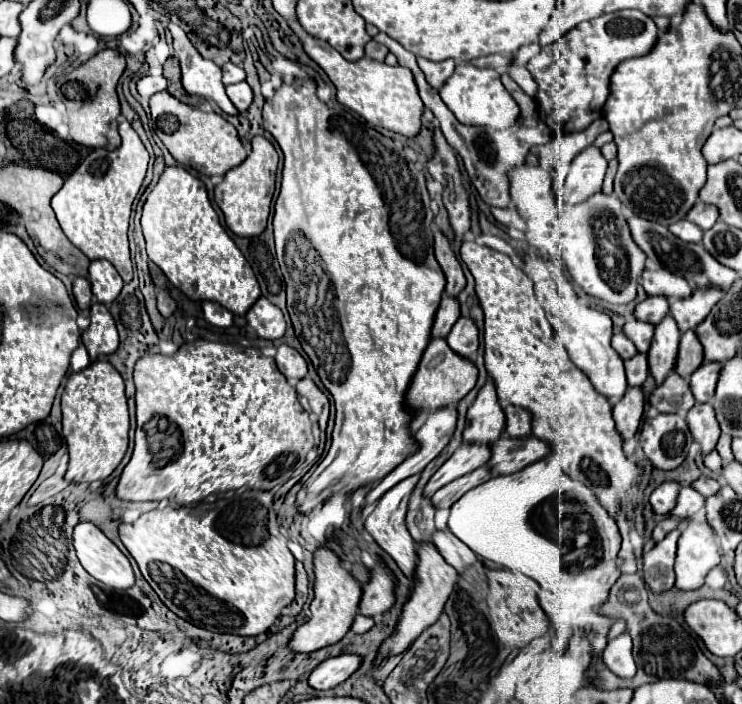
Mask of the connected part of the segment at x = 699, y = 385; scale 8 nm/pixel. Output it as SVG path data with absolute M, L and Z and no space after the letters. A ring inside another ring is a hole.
M703 363L689 379L693 397L697 403L707 403L715 393L715 383L719 375L719 363Z

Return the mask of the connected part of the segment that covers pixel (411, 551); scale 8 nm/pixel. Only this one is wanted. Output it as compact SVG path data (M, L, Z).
M411 475L403 481L399 481L395 487L391 487L377 503L375 511L365 519L365 529L373 535L373 539L379 543L379 547L389 553L395 563L399 565L399 569L407 575L407 577L415 577L415 567L417 567L417 553L415 553L415 541L411 539L407 527L405 527L405 513L407 513L407 503L409 503L409 495L411 491L417 487L421 475Z

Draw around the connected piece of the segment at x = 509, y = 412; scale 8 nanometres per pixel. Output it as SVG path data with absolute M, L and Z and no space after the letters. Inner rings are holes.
M505 405L505 417L507 417L507 427L505 431L509 433L509 437L525 437L531 433L531 413L521 409L521 407L513 407L513 405Z

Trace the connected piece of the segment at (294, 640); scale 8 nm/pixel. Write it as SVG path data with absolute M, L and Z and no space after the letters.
M327 545L315 549L313 565L315 565L315 585L313 585L315 597L311 601L311 617L307 623L297 627L289 643L291 649L299 653L309 653L343 639L343 635L351 629L351 623L359 611L359 601L363 595L363 589L357 583L357 579L343 567L341 557Z

